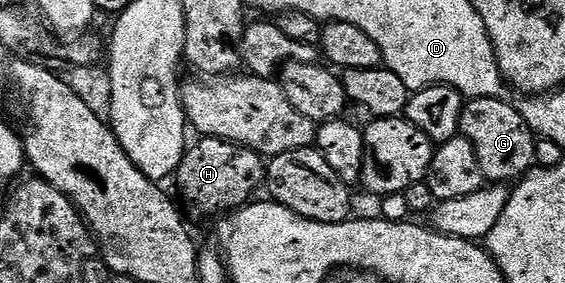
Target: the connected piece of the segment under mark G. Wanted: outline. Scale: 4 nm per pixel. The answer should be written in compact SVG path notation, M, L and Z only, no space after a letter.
M506 98L467 99L462 105L458 127L461 136L468 138L468 142L472 142L472 150L476 150L483 177L500 185L521 180L535 167L534 155L538 145L536 134L528 122L524 122L517 107L508 101Z

